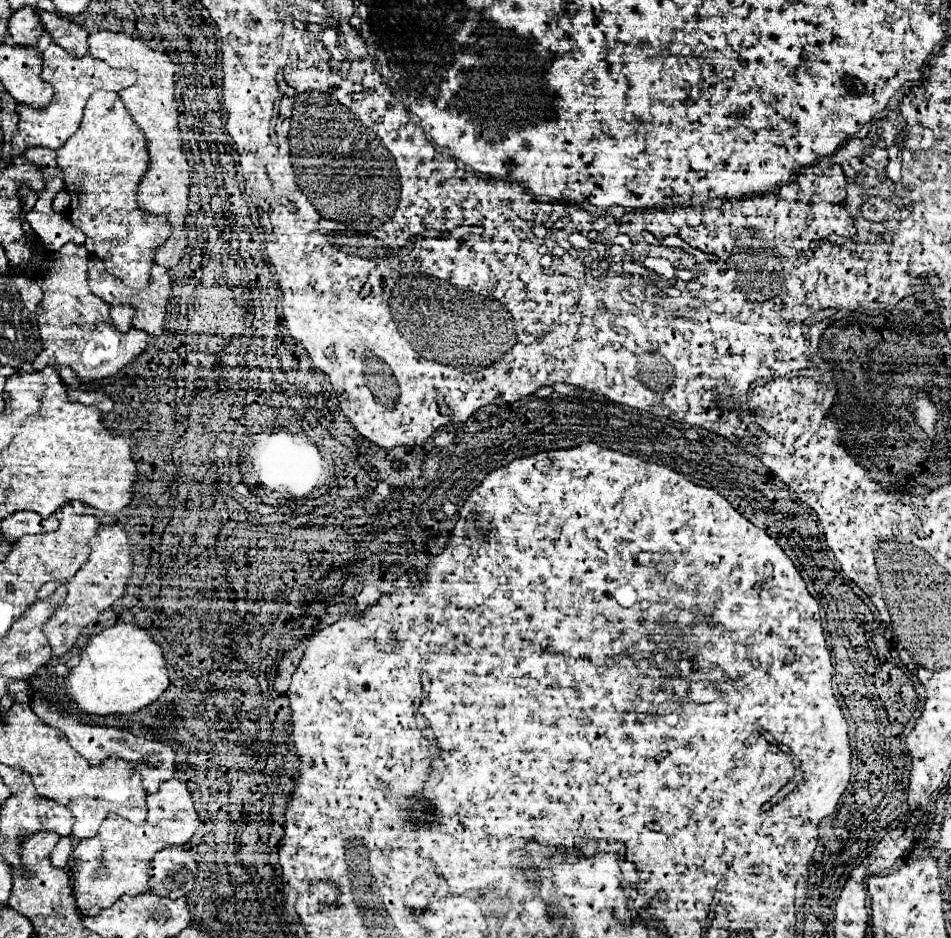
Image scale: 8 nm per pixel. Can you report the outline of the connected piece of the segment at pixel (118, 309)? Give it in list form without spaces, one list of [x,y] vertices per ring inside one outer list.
[[[116,305],[110,309],[110,317],[120,331],[128,331],[132,327],[132,315],[134,315],[132,307],[126,305]]]

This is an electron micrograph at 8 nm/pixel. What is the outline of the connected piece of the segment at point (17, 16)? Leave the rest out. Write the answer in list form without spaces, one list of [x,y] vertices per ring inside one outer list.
[[[22,7],[14,11],[8,21],[8,33],[14,37],[14,43],[30,43],[36,45],[36,39],[42,35],[44,27],[34,11],[34,7]]]

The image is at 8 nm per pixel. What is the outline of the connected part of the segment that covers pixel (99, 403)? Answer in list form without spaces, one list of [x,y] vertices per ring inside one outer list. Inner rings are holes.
[[[68,387],[68,399],[70,401],[78,401],[82,405],[94,405],[98,407],[102,413],[108,413],[112,411],[112,399],[106,395],[104,391],[80,391],[80,389],[74,389],[74,387]]]

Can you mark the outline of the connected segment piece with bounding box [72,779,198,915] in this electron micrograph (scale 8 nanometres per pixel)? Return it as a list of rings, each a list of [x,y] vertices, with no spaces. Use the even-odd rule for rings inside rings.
[[[170,779],[146,799],[148,817],[144,825],[134,825],[118,815],[108,815],[98,833],[82,839],[74,849],[74,893],[82,915],[96,915],[110,907],[120,895],[140,895],[148,891],[148,865],[164,847],[180,847],[192,839],[198,829],[198,811],[188,787]]]

